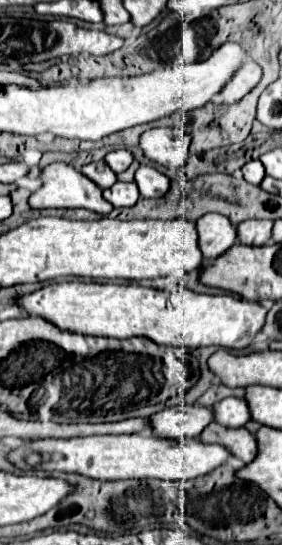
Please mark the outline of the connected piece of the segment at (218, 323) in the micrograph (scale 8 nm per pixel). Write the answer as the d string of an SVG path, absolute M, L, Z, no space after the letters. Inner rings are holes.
M64 281L16 297L16 305L26 315L48 319L68 333L118 339L146 337L158 345L182 349L196 349L206 345L246 349L252 343L254 335L262 329L266 317L266 309L256 301L246 301L232 295L194 293L178 285L172 291L160 291L140 285Z

